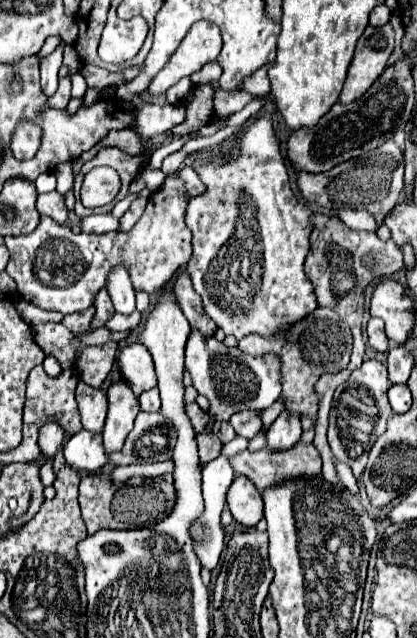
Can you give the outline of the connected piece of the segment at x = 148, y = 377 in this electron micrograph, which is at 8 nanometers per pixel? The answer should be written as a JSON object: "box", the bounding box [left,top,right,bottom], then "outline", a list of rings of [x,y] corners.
{"box":[118,342,156,396],"outline":[[[140,342],[128,344],[124,350],[120,350],[118,364],[120,364],[124,380],[130,384],[136,396],[140,396],[142,392],[150,388],[156,388],[152,354],[144,346],[140,346]]]}

